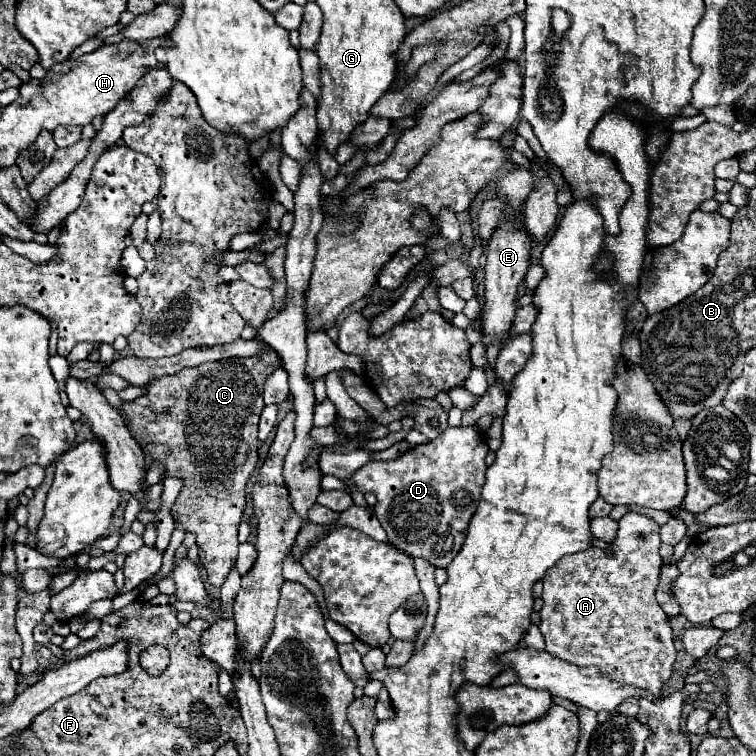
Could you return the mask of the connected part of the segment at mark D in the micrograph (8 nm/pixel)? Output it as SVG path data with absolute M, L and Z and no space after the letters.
M449 427L431 443L417 445L407 453L403 453L399 459L369 461L353 475L353 483L357 485L357 489L375 493L377 505L373 509L381 527L387 533L387 541L393 547L397 547L399 551L411 557L423 557L435 567L445 569L459 553L465 541L467 525L477 509L481 487L485 483L487 453L489 453L489 445L485 433L481 433L475 427Z

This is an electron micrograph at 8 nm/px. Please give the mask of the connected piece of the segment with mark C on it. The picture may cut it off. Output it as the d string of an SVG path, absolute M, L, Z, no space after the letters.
M265 345L263 351L253 357L203 363L199 367L183 369L177 375L155 379L147 385L147 393L143 397L123 403L123 413L129 419L129 431L141 443L147 465L157 459L165 465L167 477L179 477L183 481L181 495L177 497L171 515L187 531L197 535L201 551L199 561L215 587L223 585L237 559L237 527L245 509L245 485L257 467L257 423L265 407L263 383L277 367L281 367L279 355Z

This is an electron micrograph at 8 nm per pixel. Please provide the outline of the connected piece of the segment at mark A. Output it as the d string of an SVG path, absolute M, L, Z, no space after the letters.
M625 513L619 519L617 539L611 543L611 551L589 547L577 555L565 555L543 579L543 609L541 609L541 633L547 643L547 651L577 667L597 665L613 681L631 683L651 693L661 693L663 683L669 679L675 663L673 631L669 617L655 603L655 589L659 585L659 571L663 559L659 555L659 525L643 513Z

